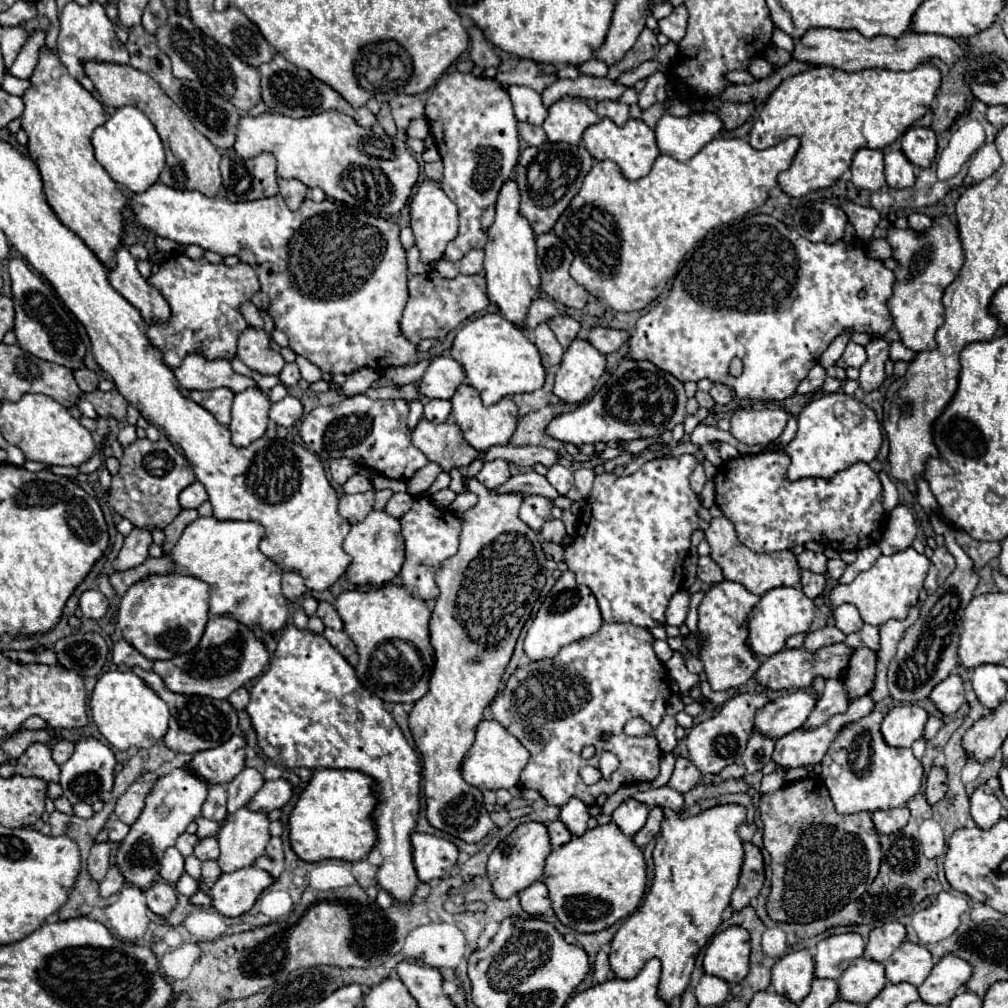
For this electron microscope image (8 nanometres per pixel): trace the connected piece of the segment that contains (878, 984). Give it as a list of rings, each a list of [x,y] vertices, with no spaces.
[[[859,957],[843,971],[839,983],[839,993],[845,1001],[867,1005],[879,991],[887,985],[883,963]]]

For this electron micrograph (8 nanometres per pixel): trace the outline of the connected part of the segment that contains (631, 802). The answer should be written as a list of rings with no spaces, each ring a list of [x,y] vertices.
[[[627,799],[613,811],[613,821],[621,827],[623,833],[635,835],[647,823],[647,815],[649,815],[649,809],[643,803],[635,799]]]

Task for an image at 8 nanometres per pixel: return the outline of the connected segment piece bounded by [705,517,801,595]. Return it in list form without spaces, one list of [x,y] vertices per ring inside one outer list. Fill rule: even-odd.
[[[711,519],[709,529],[705,531],[705,539],[711,547],[711,557],[713,561],[717,561],[723,567],[723,575],[729,581],[737,581],[741,585],[747,587],[747,591],[755,593],[755,595],[763,595],[769,589],[775,587],[795,587],[799,585],[799,575],[801,575],[801,567],[797,563],[797,557],[793,555],[793,551],[785,549],[785,551],[777,551],[777,553],[755,553],[751,549],[747,549],[735,535],[735,525],[725,519]]]

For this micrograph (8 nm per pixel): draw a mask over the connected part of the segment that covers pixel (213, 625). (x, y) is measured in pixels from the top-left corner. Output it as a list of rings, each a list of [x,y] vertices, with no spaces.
[[[211,615],[207,621],[205,635],[193,651],[173,657],[169,661],[155,661],[153,671],[163,677],[165,685],[173,693],[227,699],[235,689],[259,677],[267,665],[269,651],[265,643],[255,637],[251,627],[239,623],[231,615]]]

